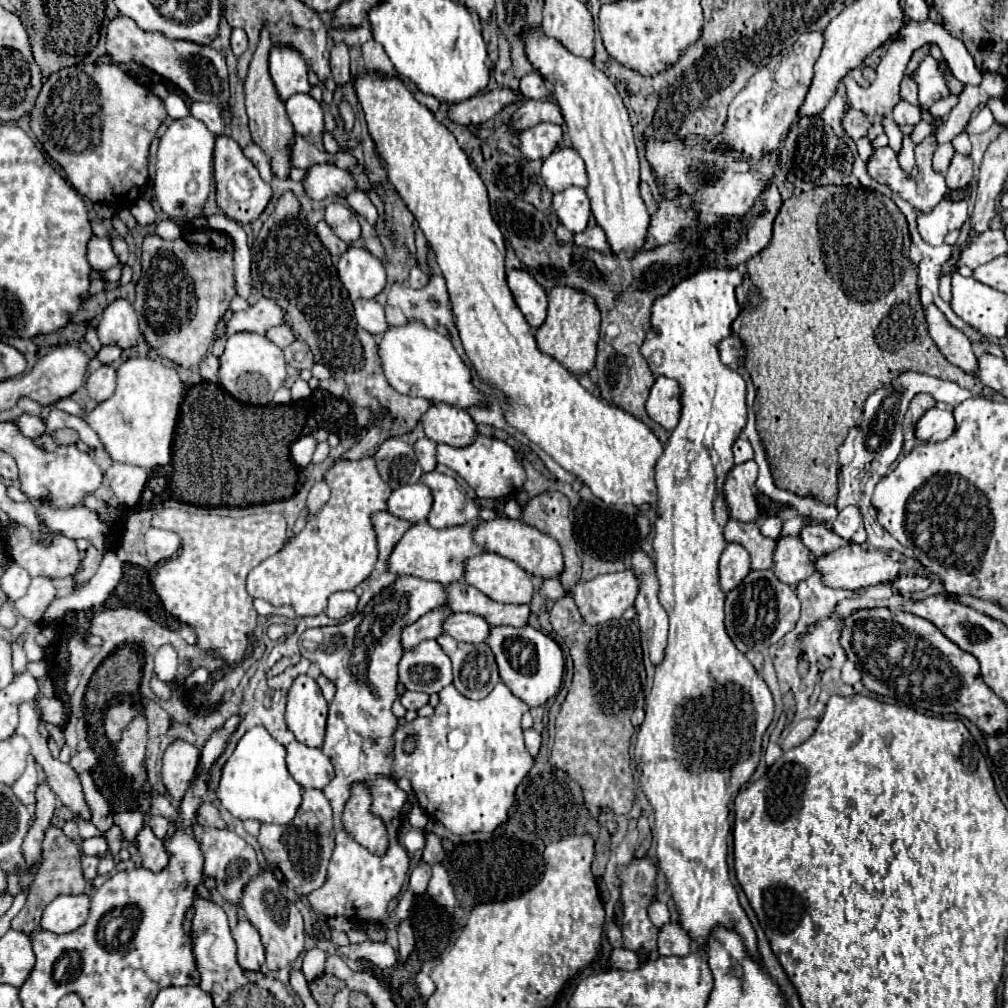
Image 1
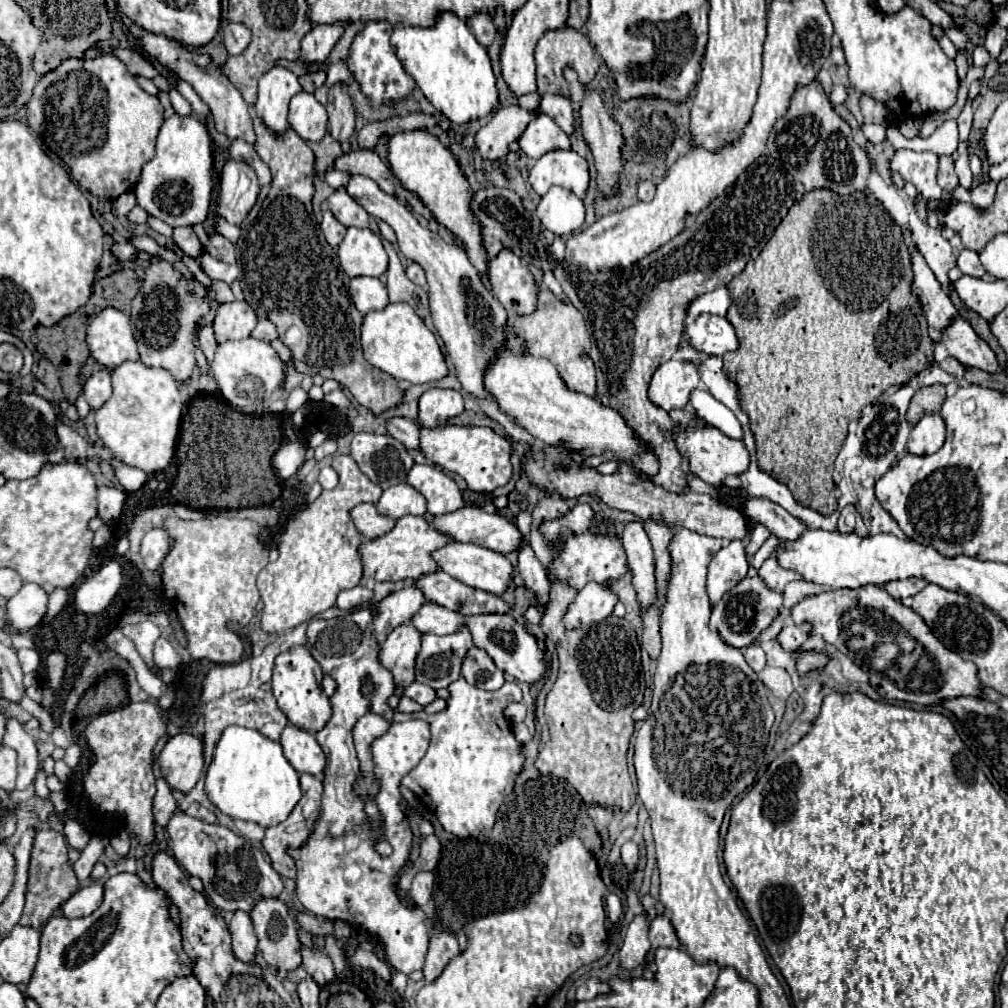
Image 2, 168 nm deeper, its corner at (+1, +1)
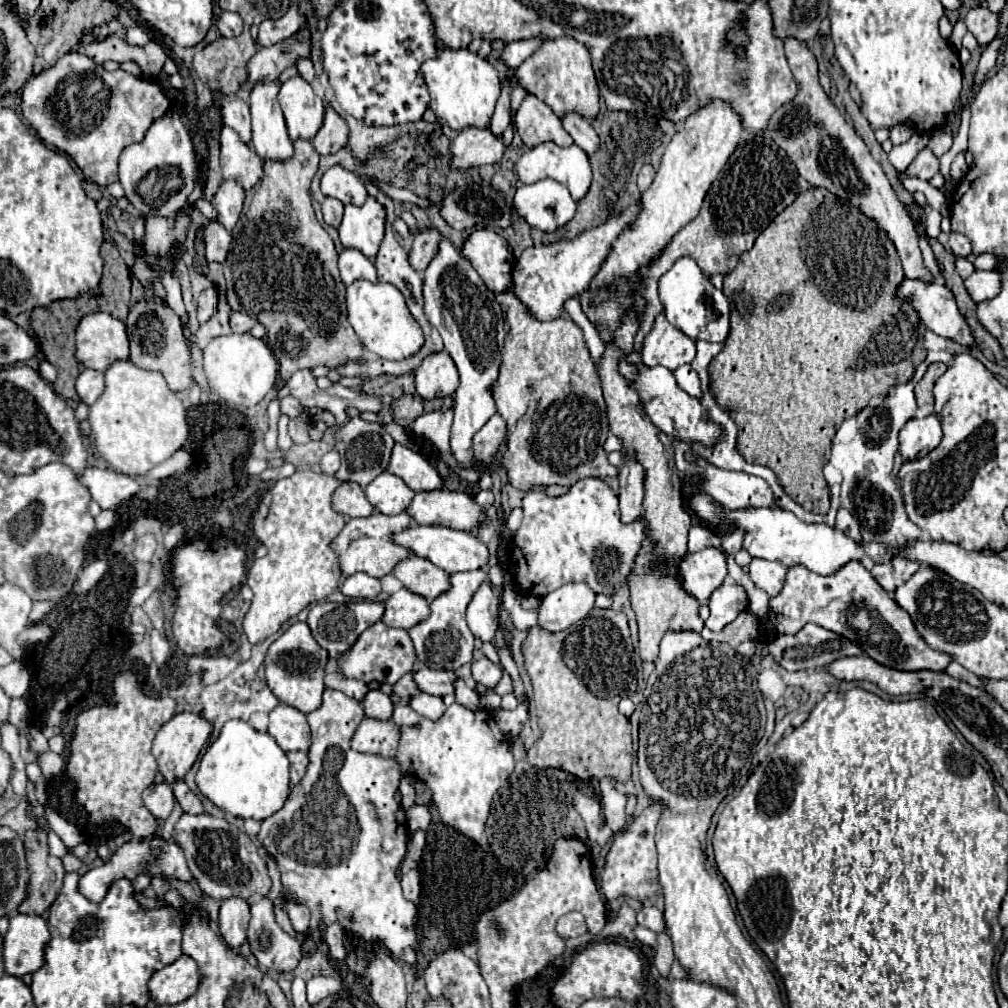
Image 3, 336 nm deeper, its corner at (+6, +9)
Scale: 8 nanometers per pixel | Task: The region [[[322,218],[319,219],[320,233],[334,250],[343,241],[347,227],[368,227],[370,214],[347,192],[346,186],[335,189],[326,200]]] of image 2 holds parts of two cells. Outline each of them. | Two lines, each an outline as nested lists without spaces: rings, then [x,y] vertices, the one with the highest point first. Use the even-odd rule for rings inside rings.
[[[346,186],[335,189],[326,200],[326,207],[343,226],[368,227],[370,214],[347,192]]]
[[[327,207],[323,208],[322,214],[322,218],[319,219],[320,233],[328,244],[336,250],[340,242],[343,241],[347,227],[343,226],[342,222],[339,222]]]

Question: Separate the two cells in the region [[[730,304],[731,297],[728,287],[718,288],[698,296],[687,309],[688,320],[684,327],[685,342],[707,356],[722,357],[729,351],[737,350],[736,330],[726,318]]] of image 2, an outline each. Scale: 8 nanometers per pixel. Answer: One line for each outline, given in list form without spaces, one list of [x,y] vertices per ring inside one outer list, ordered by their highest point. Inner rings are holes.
[[[728,287],[712,290],[702,294],[702,296],[698,296],[694,302],[691,302],[687,309],[688,320],[692,320],[702,313],[726,316],[730,304],[731,297]]]
[[[702,313],[687,320],[684,337],[685,342],[707,356],[722,357],[738,347],[736,330],[722,315]]]

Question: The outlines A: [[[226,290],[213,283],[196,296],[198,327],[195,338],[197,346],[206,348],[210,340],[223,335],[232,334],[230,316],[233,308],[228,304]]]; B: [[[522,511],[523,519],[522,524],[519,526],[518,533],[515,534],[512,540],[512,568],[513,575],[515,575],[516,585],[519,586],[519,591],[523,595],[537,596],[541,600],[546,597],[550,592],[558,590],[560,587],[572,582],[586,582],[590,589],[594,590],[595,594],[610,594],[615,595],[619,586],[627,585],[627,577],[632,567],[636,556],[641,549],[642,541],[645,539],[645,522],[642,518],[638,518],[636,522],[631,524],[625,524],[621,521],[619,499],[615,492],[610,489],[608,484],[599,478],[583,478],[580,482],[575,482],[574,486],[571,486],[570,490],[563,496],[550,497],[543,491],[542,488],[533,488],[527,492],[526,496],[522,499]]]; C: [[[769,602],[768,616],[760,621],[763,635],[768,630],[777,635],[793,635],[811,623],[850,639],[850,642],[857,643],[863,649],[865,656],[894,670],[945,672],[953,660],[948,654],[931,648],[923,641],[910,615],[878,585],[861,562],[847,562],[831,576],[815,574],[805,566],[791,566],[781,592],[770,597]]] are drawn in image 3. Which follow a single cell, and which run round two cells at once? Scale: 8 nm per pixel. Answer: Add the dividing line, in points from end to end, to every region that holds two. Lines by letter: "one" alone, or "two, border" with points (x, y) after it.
A: two, border (213, 285), (217, 294), (216, 311), (200, 325)
B: one
C: one

